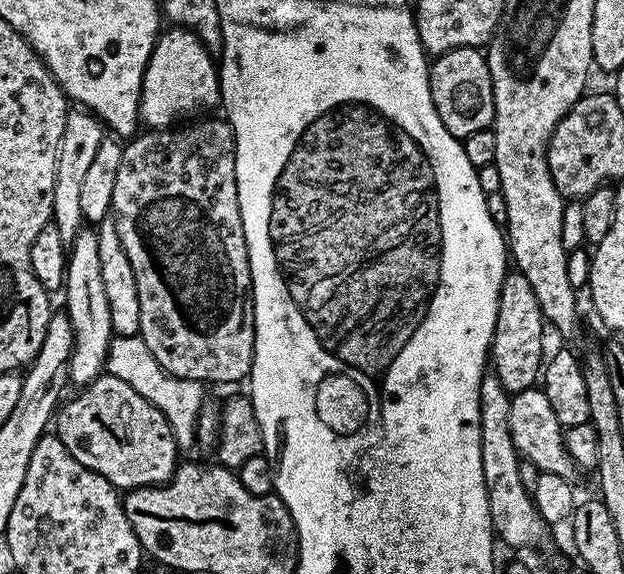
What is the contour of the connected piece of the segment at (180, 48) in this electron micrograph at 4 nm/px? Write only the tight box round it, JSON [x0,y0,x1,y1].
[140,26,220,130]

